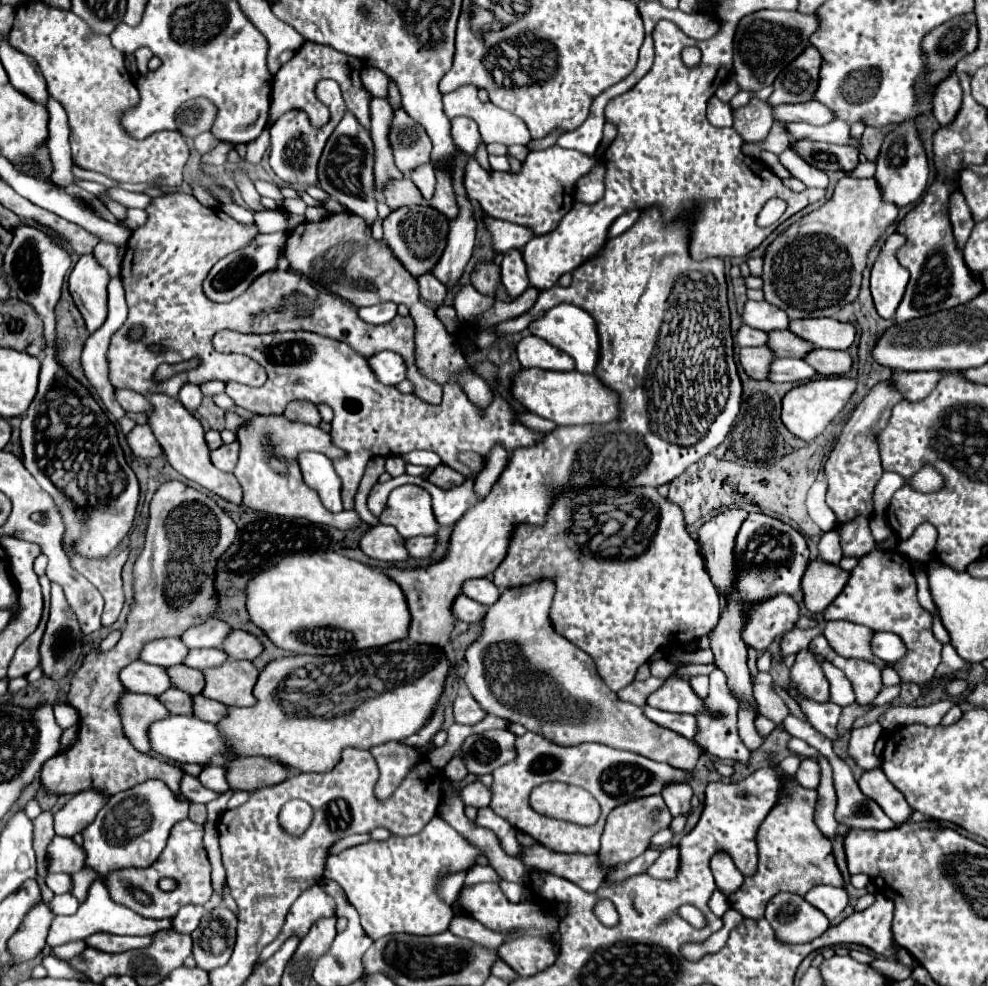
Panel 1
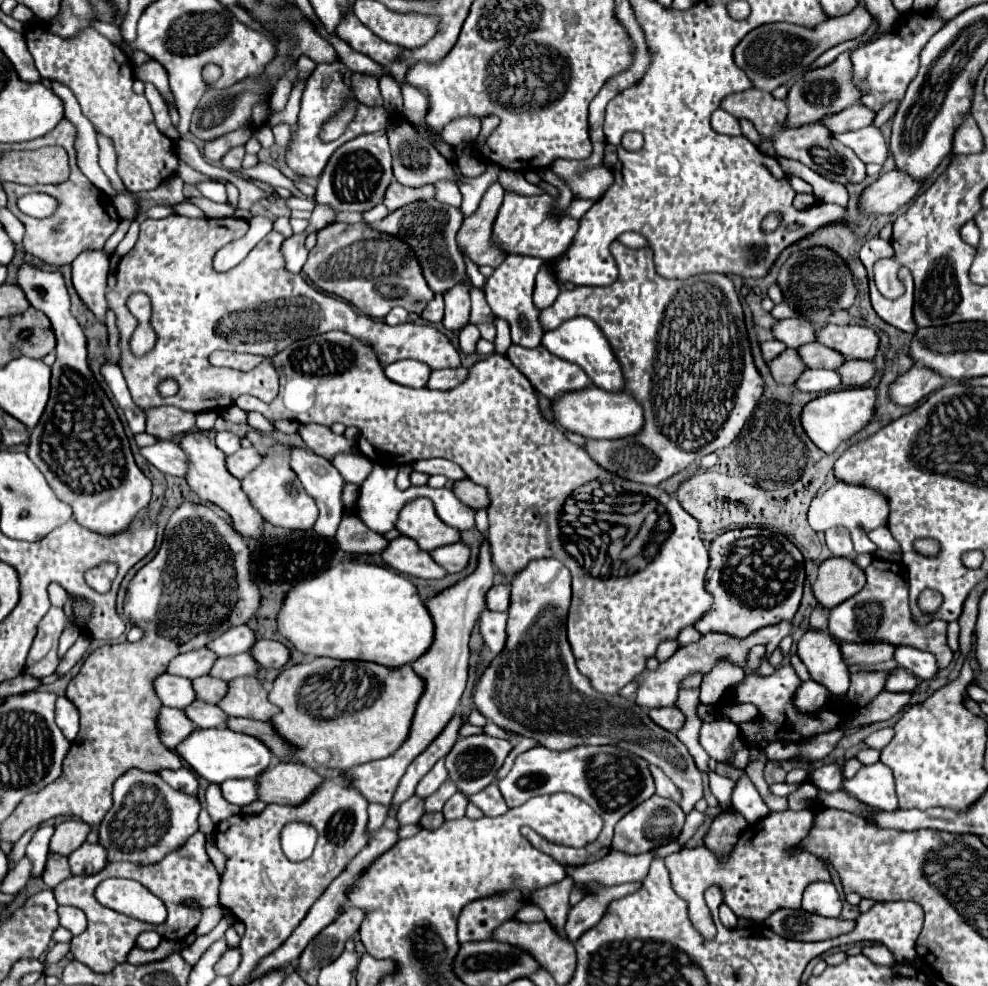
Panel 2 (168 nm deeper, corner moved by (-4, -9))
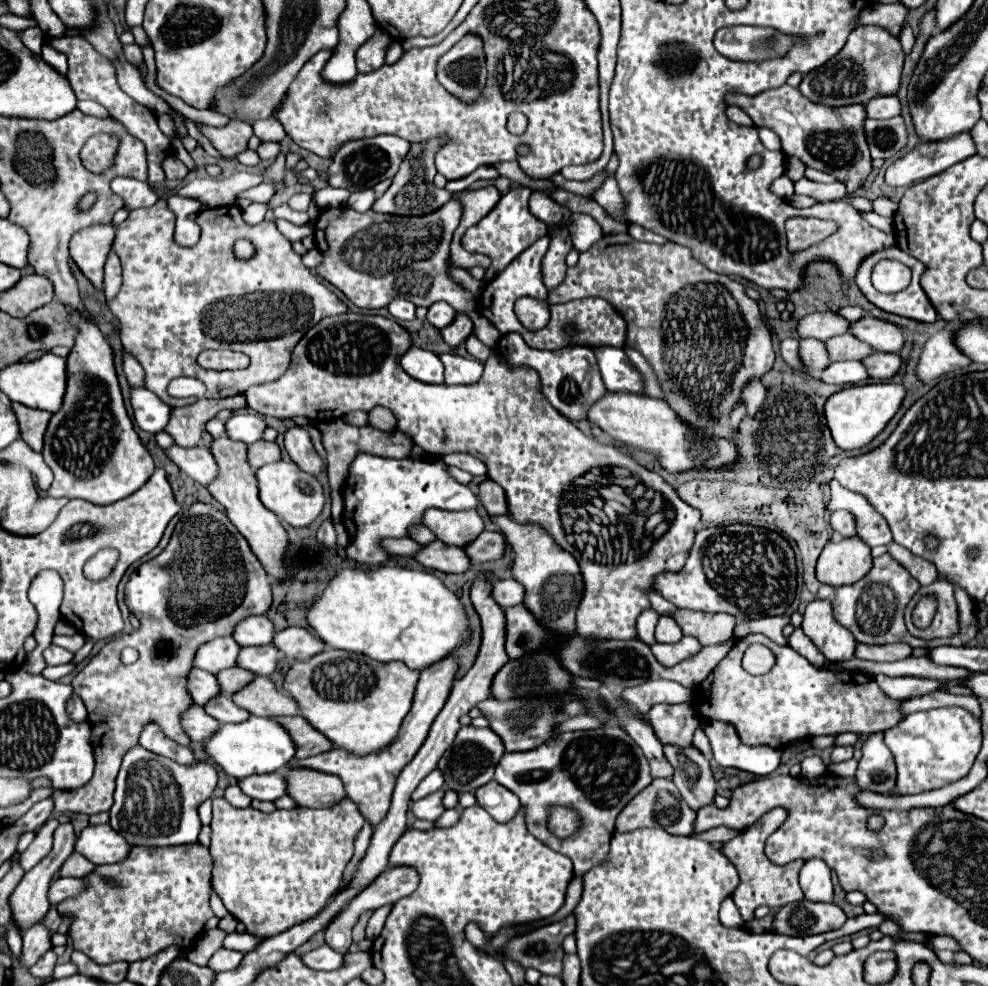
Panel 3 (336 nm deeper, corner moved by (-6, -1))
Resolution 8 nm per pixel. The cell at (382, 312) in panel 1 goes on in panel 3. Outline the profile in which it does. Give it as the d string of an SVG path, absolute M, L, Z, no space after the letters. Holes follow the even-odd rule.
M394 298L388 304L388 310L398 320L414 320L416 318L416 306L404 298Z

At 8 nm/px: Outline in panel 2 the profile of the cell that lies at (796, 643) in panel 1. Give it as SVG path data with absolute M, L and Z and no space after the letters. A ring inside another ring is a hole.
M816 606L812 610L812 616L810 616L810 628L818 630L818 632L828 632L826 624L828 624L828 616L826 616L824 608L822 606Z

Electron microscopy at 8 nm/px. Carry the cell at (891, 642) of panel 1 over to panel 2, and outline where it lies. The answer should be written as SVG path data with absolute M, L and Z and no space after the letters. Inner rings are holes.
M896 646L894 662L900 668L912 672L914 676L918 676L922 680L930 680L938 672L936 660L930 652L922 652L922 650L916 650L916 648L910 648L910 646Z

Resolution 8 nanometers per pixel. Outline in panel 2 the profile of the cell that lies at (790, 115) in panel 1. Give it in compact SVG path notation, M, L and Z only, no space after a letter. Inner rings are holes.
M854 104L834 116L826 116L818 122L822 122L822 126L830 128L830 132L848 132L848 130L858 130L858 128L870 126L872 118L874 118L872 110L868 110L862 104Z

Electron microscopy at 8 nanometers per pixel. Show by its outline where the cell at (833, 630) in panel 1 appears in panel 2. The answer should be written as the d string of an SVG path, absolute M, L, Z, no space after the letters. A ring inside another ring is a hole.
M836 640L842 652L842 658L846 660L846 664L880 664L880 662L888 662L894 654L894 646L890 644L874 644L874 642L862 642L862 644L854 644L854 642L842 642Z

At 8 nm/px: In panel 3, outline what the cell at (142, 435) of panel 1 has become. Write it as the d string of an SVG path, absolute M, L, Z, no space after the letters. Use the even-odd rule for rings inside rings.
M172 446L166 450L166 454L174 464L180 466L182 472L186 472L192 480L200 482L202 486L208 486L218 476L216 458L204 446L198 446L198 448Z

